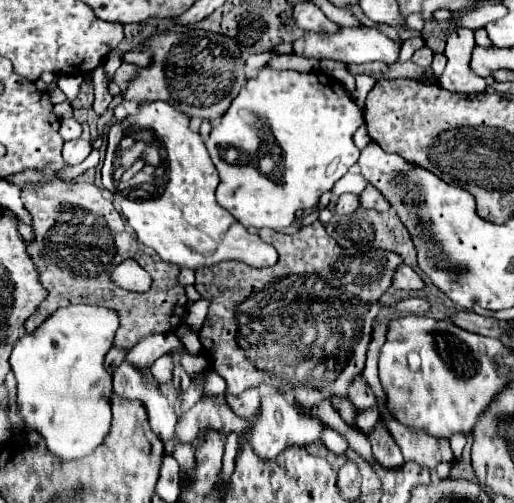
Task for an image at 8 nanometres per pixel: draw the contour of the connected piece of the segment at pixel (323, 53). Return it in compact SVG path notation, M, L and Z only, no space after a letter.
M339 27L335 33L313 33L307 31L301 39L293 43L293 49L301 57L311 57L311 59L331 59L331 61L341 61L341 63L369 63L369 61L381 61L385 65L391 65L399 57L399 43L383 35L375 27Z

